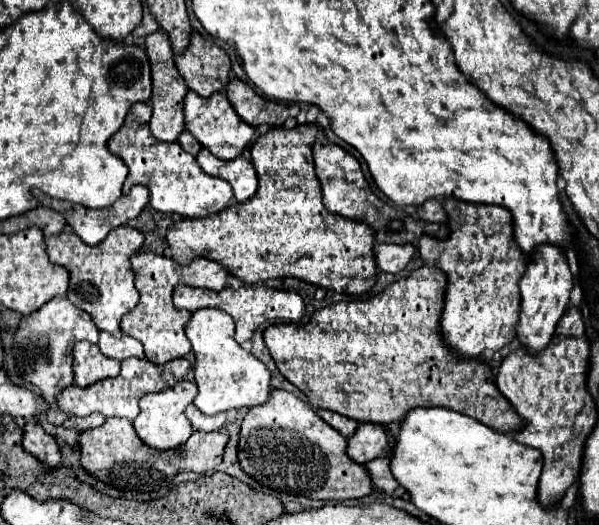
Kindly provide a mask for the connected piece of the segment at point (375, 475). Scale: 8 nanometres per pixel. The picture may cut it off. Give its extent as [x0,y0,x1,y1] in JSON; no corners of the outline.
[365,458,405,494]

